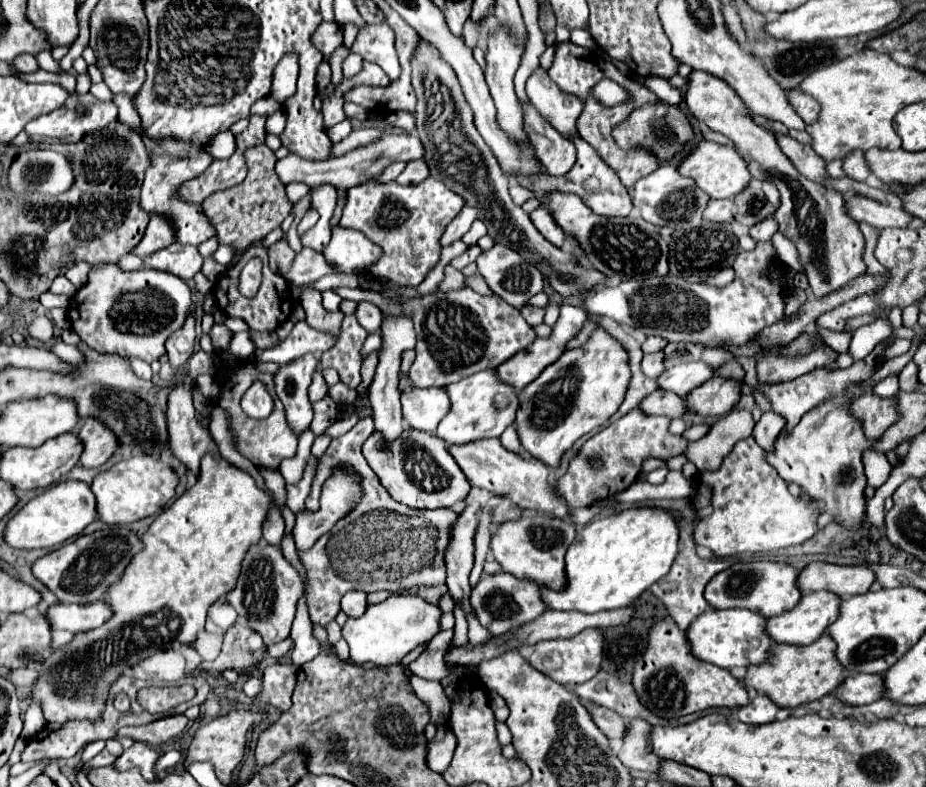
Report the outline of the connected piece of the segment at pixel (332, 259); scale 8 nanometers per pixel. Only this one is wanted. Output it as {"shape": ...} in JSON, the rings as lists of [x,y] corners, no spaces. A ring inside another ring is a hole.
{"shape":[[[336,227],[332,239],[324,249],[324,257],[340,273],[368,273],[374,263],[382,257],[382,249],[366,239],[360,231]]]}

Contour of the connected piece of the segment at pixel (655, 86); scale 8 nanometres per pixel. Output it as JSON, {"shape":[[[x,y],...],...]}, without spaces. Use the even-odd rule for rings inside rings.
{"shape":[[[648,76],[646,78],[637,77],[635,80],[641,85],[648,87],[661,100],[669,104],[677,105],[683,99],[680,91],[676,87],[673,87],[666,80],[657,76]]]}

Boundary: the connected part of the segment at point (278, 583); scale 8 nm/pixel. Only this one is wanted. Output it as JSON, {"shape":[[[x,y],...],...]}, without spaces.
{"shape":[[[258,541],[250,545],[242,561],[242,571],[238,575],[236,587],[226,595],[226,599],[238,611],[238,615],[248,617],[250,627],[262,635],[264,643],[272,645],[290,635],[290,627],[292,627],[296,605],[298,605],[298,599],[302,597],[302,591],[304,591],[302,575],[282,555],[280,545]]]}

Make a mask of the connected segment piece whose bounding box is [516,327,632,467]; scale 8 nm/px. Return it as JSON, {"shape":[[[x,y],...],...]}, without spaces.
{"shape":[[[596,327],[582,347],[566,349],[558,361],[548,365],[536,381],[518,393],[520,407],[516,427],[522,447],[530,455],[556,467],[562,453],[572,447],[578,437],[606,423],[618,411],[630,379],[632,371],[626,347],[604,327]]]}

